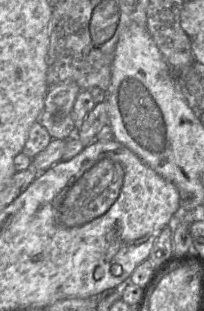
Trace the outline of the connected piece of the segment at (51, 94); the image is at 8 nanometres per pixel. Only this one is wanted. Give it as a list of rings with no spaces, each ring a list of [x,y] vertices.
[[[65,82],[48,90],[39,122],[52,139],[69,139],[77,129],[72,119],[75,100],[82,89],[74,82]]]

